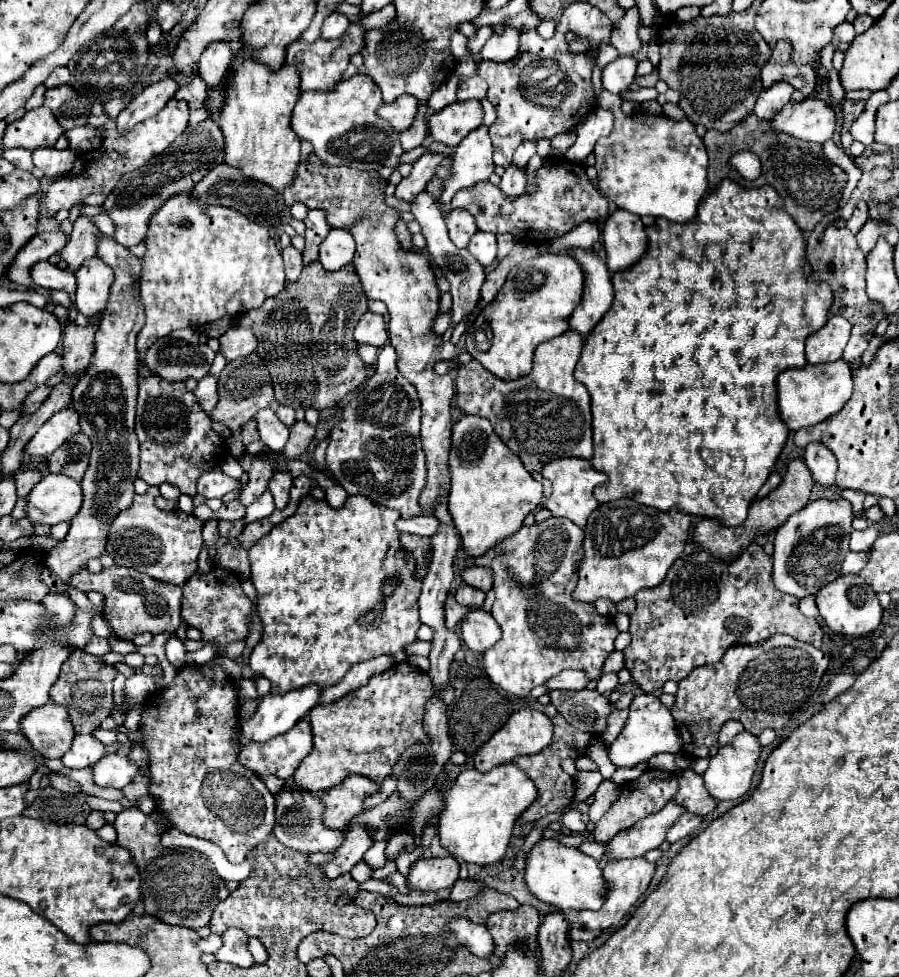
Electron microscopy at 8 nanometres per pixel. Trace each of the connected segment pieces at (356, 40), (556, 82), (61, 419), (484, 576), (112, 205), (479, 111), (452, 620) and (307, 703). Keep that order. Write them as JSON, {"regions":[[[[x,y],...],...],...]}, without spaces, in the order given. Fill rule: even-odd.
{"regions":[[[[351,24],[349,30],[343,34],[343,38],[337,40],[315,40],[315,42],[305,42],[305,40],[295,40],[287,48],[287,64],[297,64],[301,72],[301,90],[333,90],[333,86],[341,80],[343,70],[347,68],[349,56],[357,54],[363,46],[363,36],[365,30],[359,28],[357,24]]],[[[575,2],[573,6],[565,8],[565,14],[551,40],[543,40],[535,30],[521,34],[521,42],[541,42],[541,46],[553,46],[545,50],[545,62],[541,62],[535,54],[527,56],[525,62],[519,62],[517,58],[505,64],[481,60],[477,74],[487,82],[487,100],[497,110],[497,120],[489,126],[489,136],[493,140],[493,162],[497,166],[507,168],[519,144],[527,140],[537,142],[541,138],[551,140],[557,134],[571,132],[577,128],[577,122],[583,122],[585,116],[593,110],[593,104],[597,102],[591,84],[593,62],[585,54],[575,54],[569,50],[565,42],[565,34],[569,30],[577,32],[581,38],[587,38],[591,42],[589,48],[595,50],[603,40],[610,41],[611,22],[595,6]]],[[[73,406],[55,412],[31,438],[25,452],[29,456],[49,456],[55,452],[63,442],[67,442],[73,434],[79,434],[79,414]]],[[[467,566],[461,570],[461,580],[473,588],[479,588],[483,592],[491,590],[493,586],[493,574],[489,568],[481,568],[481,566]]],[[[213,118],[203,120],[197,126],[189,126],[171,146],[165,150],[165,154],[155,156],[145,166],[125,174],[121,182],[113,188],[113,194],[109,194],[109,200],[105,200],[103,208],[115,222],[115,234],[113,238],[121,242],[121,246],[131,248],[145,240],[149,218],[173,196],[189,192],[205,174],[209,174],[215,166],[223,162],[223,134],[219,124]]],[[[479,100],[453,102],[445,106],[441,112],[431,116],[429,134],[433,140],[453,148],[471,130],[481,126],[481,120],[483,120],[483,108]]],[[[449,592],[447,602],[445,602],[445,620],[447,620],[447,624],[449,624],[451,630],[457,628],[457,624],[461,622],[461,618],[463,618],[467,612],[469,612],[469,610],[465,610],[461,604],[457,604],[453,592]]],[[[309,684],[309,686],[303,686],[301,690],[293,690],[289,694],[265,694],[259,698],[259,706],[257,706],[257,712],[255,716],[249,720],[249,722],[241,722],[239,728],[237,728],[237,736],[241,742],[247,742],[247,740],[253,740],[253,742],[265,742],[273,736],[279,736],[279,734],[285,734],[287,730],[291,730],[299,720],[303,720],[307,716],[307,712],[311,708],[315,708],[319,704],[319,698],[323,694],[323,688],[319,684]]]]}

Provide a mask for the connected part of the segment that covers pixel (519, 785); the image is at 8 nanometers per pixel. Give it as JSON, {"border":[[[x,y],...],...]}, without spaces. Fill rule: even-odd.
{"border":[[[515,764],[497,766],[489,774],[463,770],[445,794],[445,810],[439,816],[439,838],[443,848],[455,858],[479,866],[497,864],[503,860],[513,838],[515,822],[535,802],[537,786]]]}

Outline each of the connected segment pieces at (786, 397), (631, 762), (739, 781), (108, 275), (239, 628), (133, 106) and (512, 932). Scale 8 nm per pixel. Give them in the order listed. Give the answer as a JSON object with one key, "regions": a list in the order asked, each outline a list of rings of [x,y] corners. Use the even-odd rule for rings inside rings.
{"regions":[[[[845,360],[817,364],[817,366],[807,364],[803,368],[789,368],[777,376],[779,418],[787,424],[789,430],[815,426],[827,420],[829,416],[837,414],[851,398],[851,392],[853,392],[853,378],[851,378],[851,368]]],[[[637,694],[629,706],[629,718],[625,728],[621,730],[619,738],[609,746],[609,760],[617,766],[635,766],[637,762],[647,762],[651,756],[661,752],[677,754],[681,750],[681,736],[677,734],[677,726],[673,722],[671,710],[661,704],[657,696],[651,694]]],[[[747,730],[739,732],[731,744],[723,746],[709,762],[707,772],[703,774],[705,778],[705,786],[709,790],[709,794],[713,794],[715,800],[737,800],[741,796],[745,796],[751,788],[751,780],[757,768],[757,760],[761,756],[761,744],[757,740],[757,736],[749,734]]],[[[87,258],[79,270],[77,276],[77,310],[85,316],[93,316],[101,312],[107,306],[109,300],[109,288],[113,284],[113,270],[101,262],[101,258]]],[[[213,568],[209,574],[193,574],[193,578],[183,586],[183,606],[181,616],[189,626],[203,632],[203,642],[229,644],[249,636],[249,612],[251,600],[243,594],[239,578],[223,568]]],[[[163,78],[159,82],[149,84],[145,90],[141,90],[131,104],[119,112],[117,116],[117,130],[121,134],[129,132],[135,128],[135,124],[155,116],[169,98],[173,98],[177,86],[173,86],[173,82],[169,82],[169,78]]],[[[521,906],[515,912],[501,910],[491,914],[487,920],[487,928],[495,940],[495,954],[503,958],[507,946],[515,942],[527,942],[529,948],[535,950],[537,924],[539,924],[539,914],[533,906]]]]}

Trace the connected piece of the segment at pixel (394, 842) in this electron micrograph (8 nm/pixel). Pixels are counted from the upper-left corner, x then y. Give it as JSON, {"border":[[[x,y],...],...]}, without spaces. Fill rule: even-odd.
{"border":[[[401,832],[401,834],[393,836],[393,838],[389,840],[389,844],[387,844],[387,854],[389,854],[389,858],[393,860],[397,852],[405,852],[405,844],[413,844],[413,838],[411,838],[407,832]]]}

